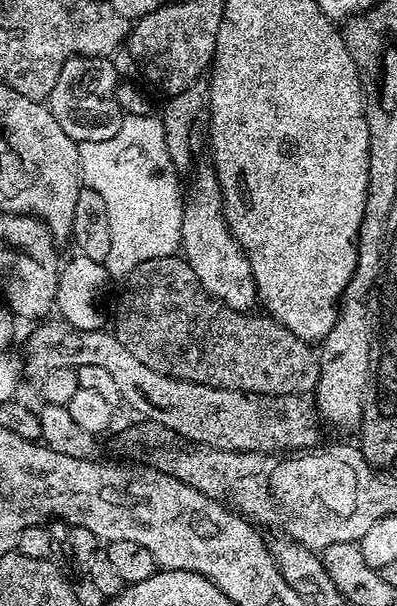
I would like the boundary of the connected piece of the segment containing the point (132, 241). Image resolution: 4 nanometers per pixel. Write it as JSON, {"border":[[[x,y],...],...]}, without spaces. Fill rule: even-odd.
{"border":[[[151,116],[126,118],[115,137],[79,146],[84,186],[103,197],[111,221],[111,253],[104,263],[110,280],[124,280],[143,261],[177,255],[182,250],[183,183],[181,187],[171,153],[167,153],[165,127],[160,118]],[[153,155],[165,155],[165,183],[161,183],[161,167],[153,167]]]}

